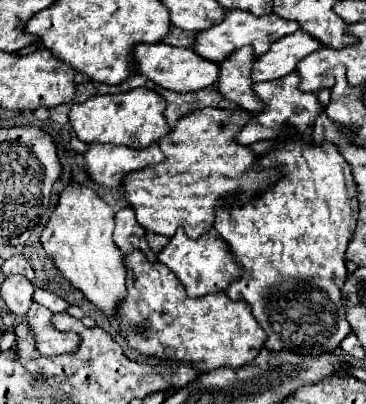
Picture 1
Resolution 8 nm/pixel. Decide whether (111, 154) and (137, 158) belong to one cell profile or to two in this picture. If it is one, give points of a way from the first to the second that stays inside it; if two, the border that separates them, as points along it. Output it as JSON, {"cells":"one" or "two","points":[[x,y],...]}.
{"cells":"one","points":[[125,161]]}

